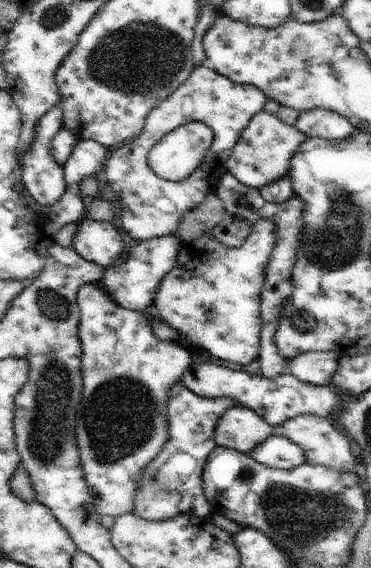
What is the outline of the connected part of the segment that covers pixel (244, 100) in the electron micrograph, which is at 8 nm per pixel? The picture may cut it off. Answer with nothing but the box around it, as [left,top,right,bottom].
[105,66,267,243]

